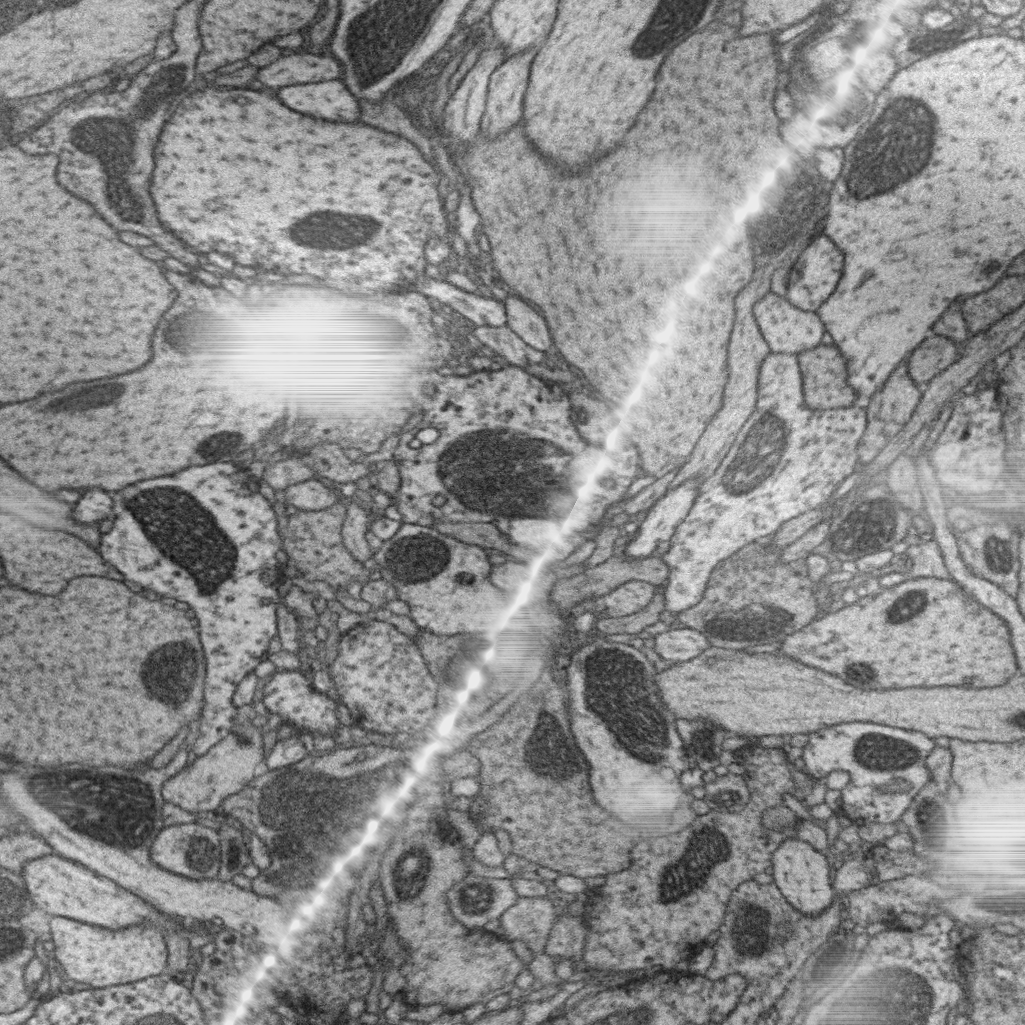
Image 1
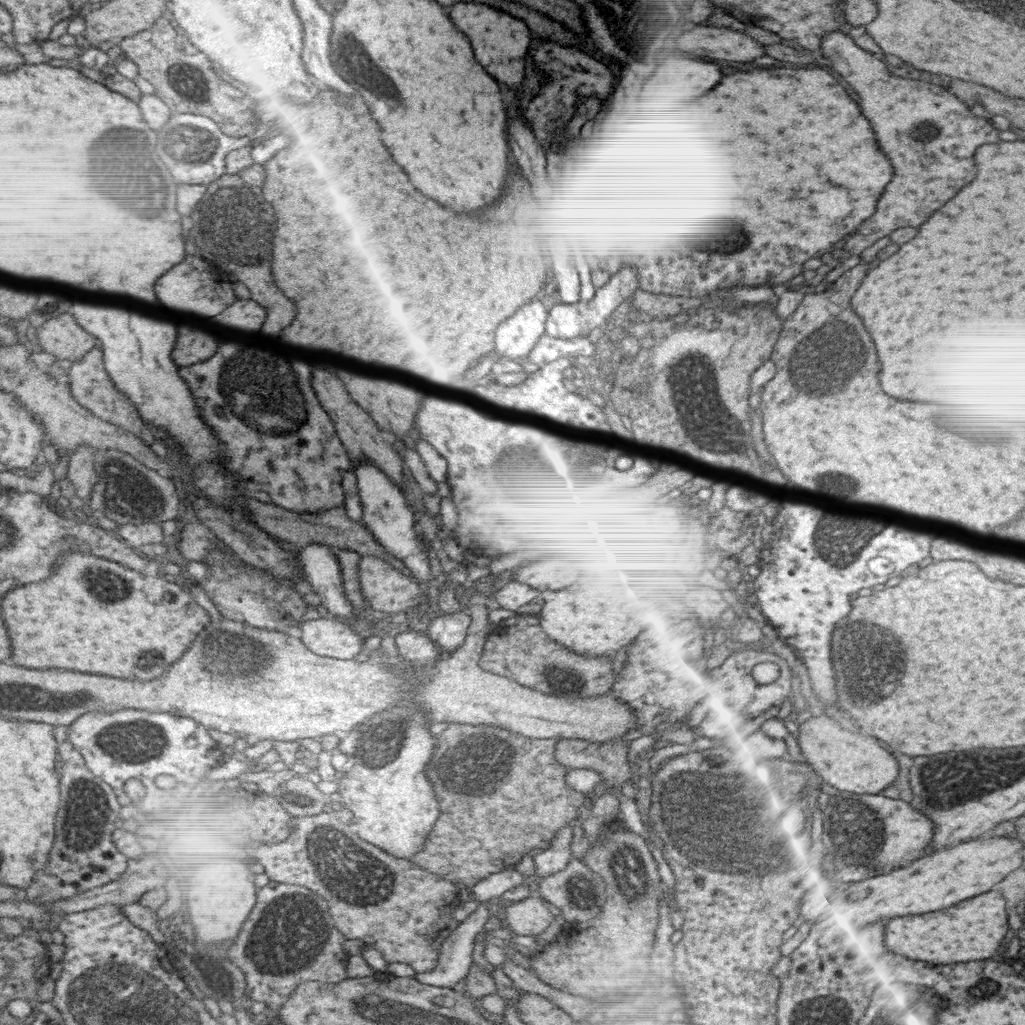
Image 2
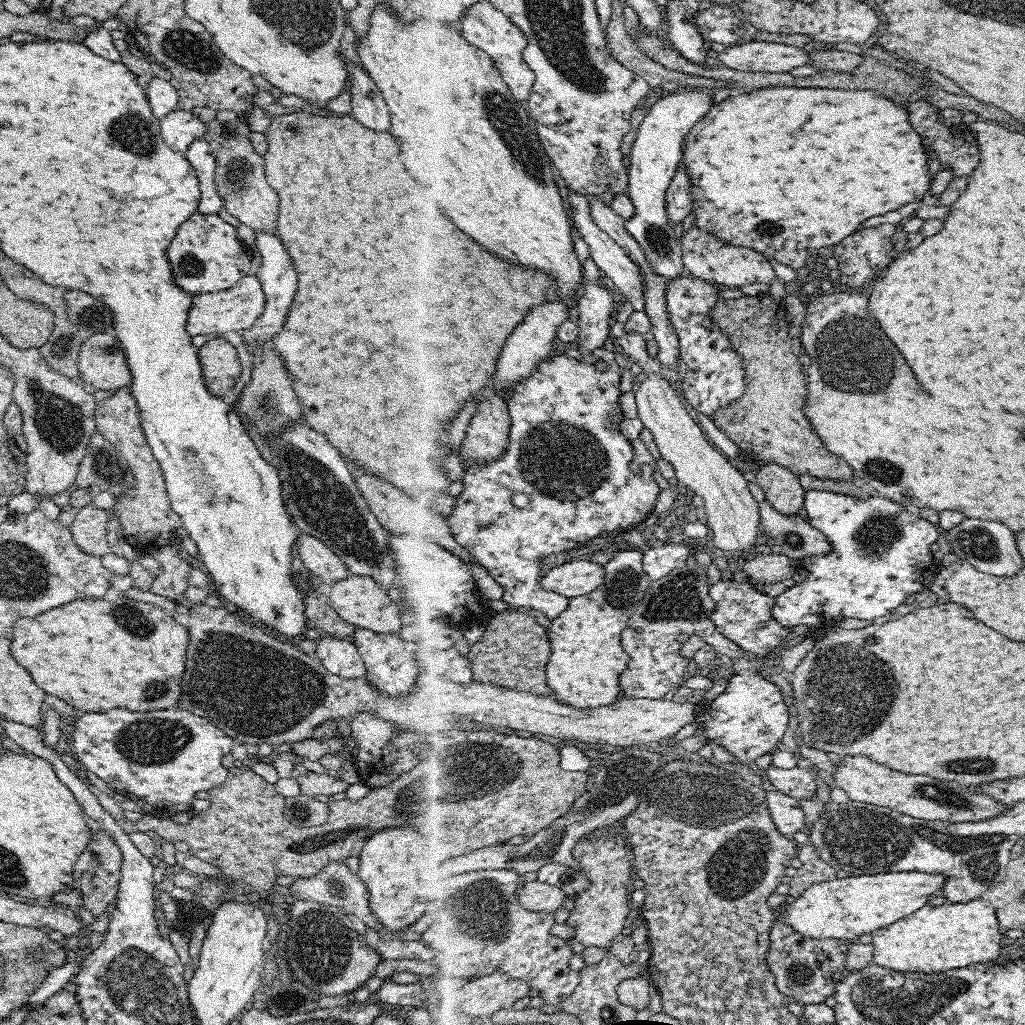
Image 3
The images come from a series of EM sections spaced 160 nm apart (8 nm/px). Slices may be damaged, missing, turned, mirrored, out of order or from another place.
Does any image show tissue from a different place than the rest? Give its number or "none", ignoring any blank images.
none

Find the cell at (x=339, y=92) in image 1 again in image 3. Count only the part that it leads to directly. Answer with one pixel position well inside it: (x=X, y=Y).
(x=658, y=147)

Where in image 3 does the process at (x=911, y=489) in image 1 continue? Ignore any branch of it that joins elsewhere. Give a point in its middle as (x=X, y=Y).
(x=90, y=525)

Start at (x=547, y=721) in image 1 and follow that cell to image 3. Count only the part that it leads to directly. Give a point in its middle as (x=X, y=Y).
(x=477, y=790)

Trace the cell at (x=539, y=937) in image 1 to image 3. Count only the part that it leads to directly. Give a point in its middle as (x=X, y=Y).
(x=534, y=896)

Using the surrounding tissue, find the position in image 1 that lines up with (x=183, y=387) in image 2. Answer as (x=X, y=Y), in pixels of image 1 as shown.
(x=822, y=433)

